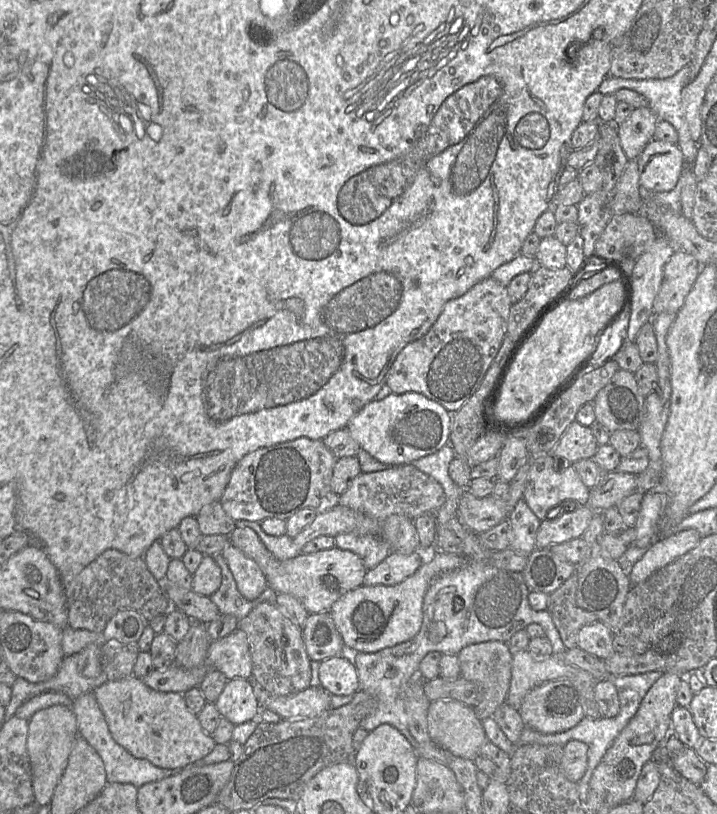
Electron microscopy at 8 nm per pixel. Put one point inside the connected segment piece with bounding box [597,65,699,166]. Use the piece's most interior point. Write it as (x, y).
(664, 96)

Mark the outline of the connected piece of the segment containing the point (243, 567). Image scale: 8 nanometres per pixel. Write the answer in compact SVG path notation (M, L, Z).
M228 543L221 554L233 574L240 594L247 600L258 598L268 586L259 565L232 543Z

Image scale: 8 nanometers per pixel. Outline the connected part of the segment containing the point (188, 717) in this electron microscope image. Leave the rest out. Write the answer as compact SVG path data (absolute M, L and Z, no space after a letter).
M134 675L118 681L106 681L93 694L113 739L134 757L148 760L157 767L183 769L204 758L216 745L212 736L201 727L197 715L187 707L183 694L153 690Z

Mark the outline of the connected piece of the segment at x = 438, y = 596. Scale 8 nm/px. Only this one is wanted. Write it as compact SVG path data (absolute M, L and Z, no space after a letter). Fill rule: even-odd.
M469 562L466 567L436 577L424 596L423 621L412 639L374 653L351 653L358 673L359 690L377 700L376 710L360 722L360 727L371 732L381 724L390 724L405 736L414 749L417 747L407 726L404 690L406 684L418 675L419 664L429 652L457 655L471 644L487 641L507 643L516 632L536 623L544 629L545 637L552 645L553 656L562 656L566 648L550 613L533 610L528 601L529 592L522 572L502 570L490 562Z

